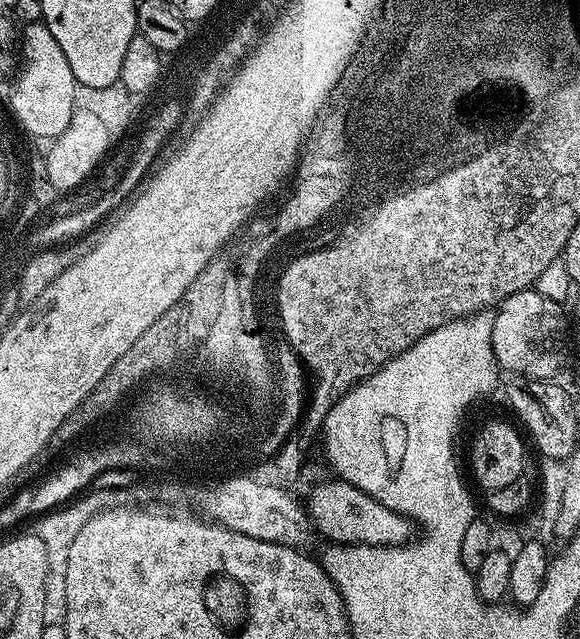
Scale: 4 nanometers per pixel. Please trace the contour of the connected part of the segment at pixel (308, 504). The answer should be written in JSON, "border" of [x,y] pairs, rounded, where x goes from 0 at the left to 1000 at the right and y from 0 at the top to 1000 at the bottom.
{"border":[[[569,748],[526,776],[526,793],[543,818],[545,834],[574,851],[634,851],[636,854],[690,856],[710,844],[712,815],[705,808],[671,798],[629,767],[583,748]]]}

